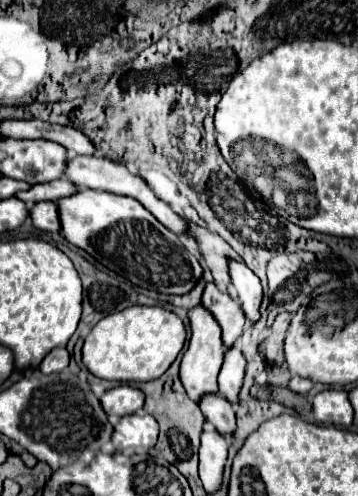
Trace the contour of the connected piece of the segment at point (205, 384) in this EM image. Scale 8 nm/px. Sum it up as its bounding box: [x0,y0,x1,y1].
[180,307,224,405]

